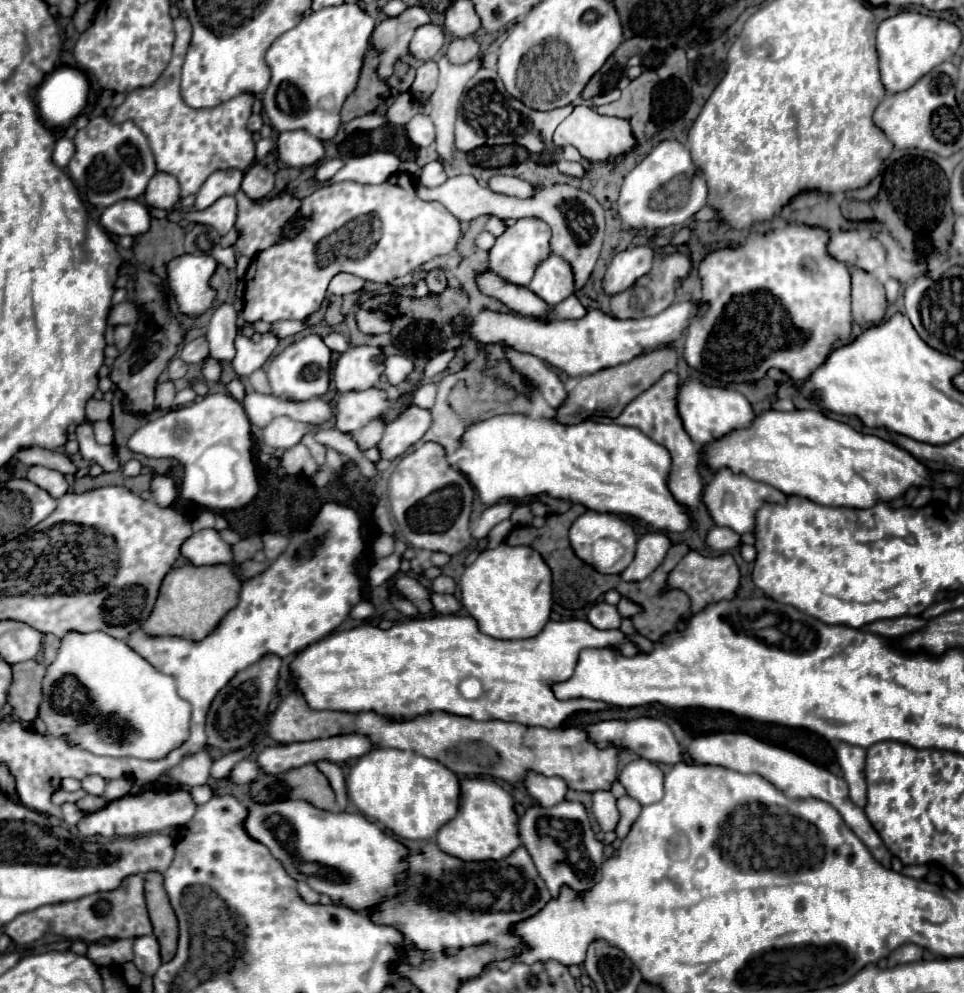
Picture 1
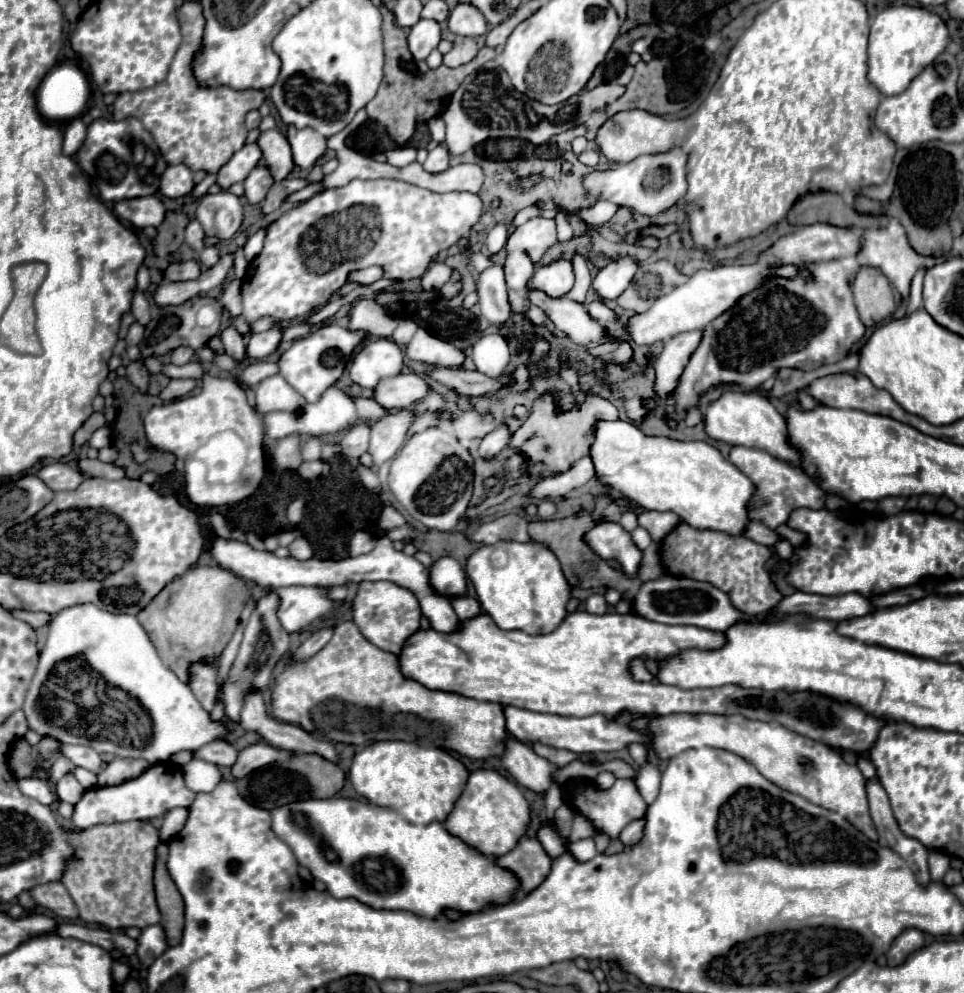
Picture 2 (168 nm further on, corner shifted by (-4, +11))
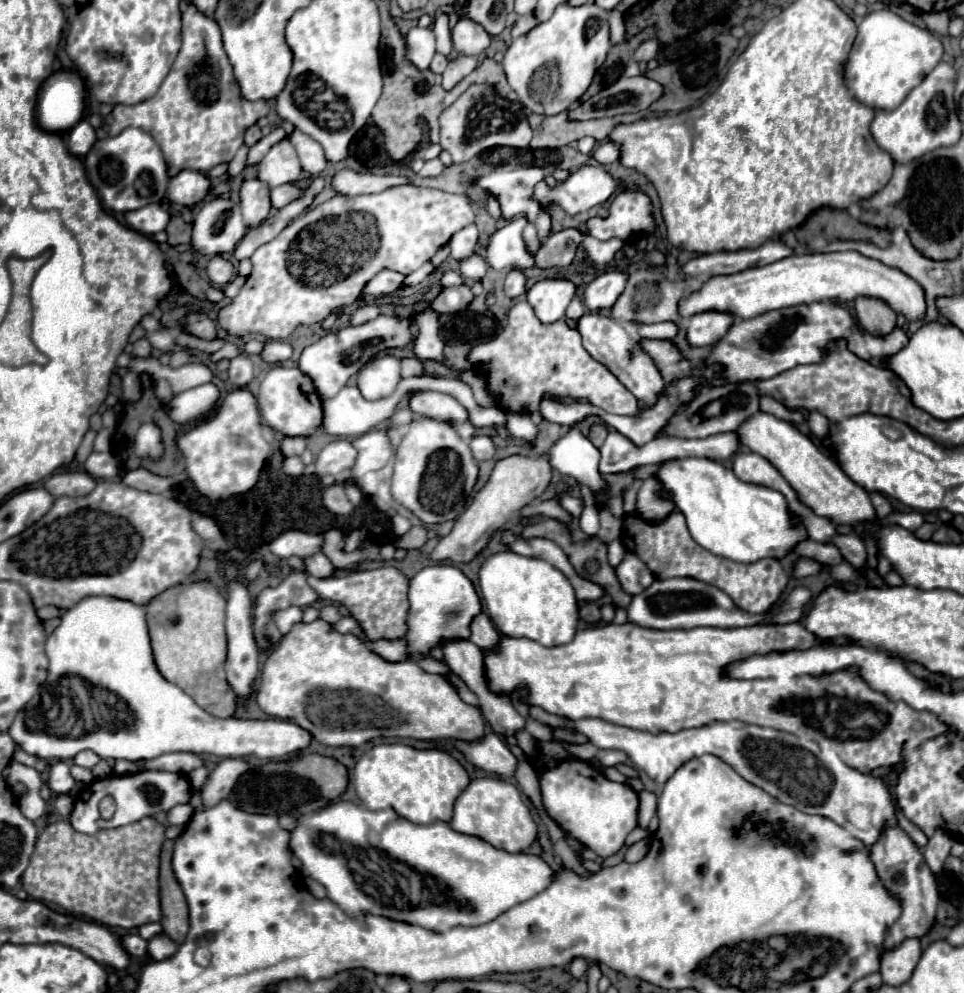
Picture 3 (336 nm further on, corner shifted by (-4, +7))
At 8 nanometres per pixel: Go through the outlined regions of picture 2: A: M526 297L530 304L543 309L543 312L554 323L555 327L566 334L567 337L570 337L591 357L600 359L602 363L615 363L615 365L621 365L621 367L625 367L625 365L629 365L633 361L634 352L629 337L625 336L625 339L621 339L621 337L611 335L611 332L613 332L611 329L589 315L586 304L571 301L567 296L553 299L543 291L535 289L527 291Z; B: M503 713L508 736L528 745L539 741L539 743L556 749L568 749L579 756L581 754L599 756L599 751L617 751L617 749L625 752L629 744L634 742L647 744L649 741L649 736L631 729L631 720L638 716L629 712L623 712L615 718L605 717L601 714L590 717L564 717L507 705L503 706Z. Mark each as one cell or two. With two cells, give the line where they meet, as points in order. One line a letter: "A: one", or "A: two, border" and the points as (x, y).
A: one
B: one

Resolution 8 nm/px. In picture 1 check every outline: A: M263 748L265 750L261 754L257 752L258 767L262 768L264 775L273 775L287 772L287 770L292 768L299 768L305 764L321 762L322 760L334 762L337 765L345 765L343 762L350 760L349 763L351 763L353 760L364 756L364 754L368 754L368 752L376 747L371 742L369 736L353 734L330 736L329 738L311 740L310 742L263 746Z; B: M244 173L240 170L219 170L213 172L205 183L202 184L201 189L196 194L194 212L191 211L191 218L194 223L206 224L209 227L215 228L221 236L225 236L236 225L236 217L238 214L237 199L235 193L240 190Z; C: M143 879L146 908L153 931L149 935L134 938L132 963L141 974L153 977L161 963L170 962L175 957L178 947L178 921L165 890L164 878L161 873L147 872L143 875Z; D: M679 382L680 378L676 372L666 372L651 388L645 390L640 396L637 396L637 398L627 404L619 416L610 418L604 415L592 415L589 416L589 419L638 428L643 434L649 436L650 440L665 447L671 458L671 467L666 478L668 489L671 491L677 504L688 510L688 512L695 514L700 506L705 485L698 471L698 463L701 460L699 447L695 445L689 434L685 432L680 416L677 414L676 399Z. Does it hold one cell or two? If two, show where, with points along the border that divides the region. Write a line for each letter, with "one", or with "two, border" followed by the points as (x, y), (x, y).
A: one
B: two, border (234, 195), (222, 195), (207, 207), (195, 211)
C: two, border (152, 932), (157, 941), (162, 962)
D: one

